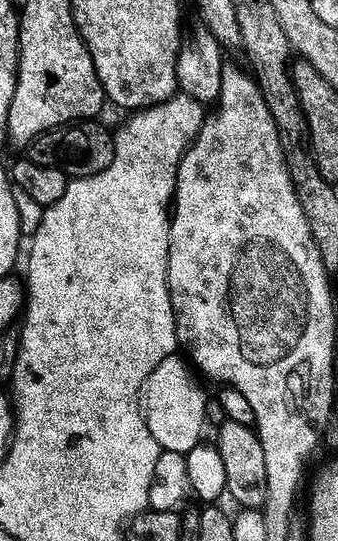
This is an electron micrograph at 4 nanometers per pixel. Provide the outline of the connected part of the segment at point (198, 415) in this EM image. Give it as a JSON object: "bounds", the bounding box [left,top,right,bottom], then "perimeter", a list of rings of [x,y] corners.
{"bounds":[141,354,208,456],"perimeter":[[[177,354],[170,356],[157,366],[146,380],[141,392],[143,416],[160,449],[186,456],[202,443],[203,430],[207,428],[208,423],[207,394],[201,390],[190,370],[194,374],[184,357]]]}

